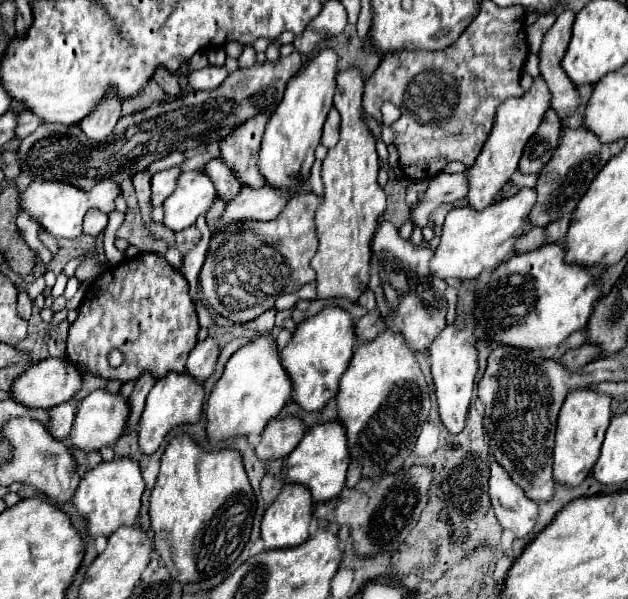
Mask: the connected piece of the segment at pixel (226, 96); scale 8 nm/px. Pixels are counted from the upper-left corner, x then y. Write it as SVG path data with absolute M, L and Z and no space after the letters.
M292 52L286 58L280 58L276 62L266 60L264 64L254 64L252 68L240 68L232 74L228 74L228 78L222 82L222 86L218 86L212 92L188 92L186 96L178 98L178 100L168 100L160 106L152 106L144 112L136 112L132 116L124 116L118 120L114 132L110 138L102 140L102 142L90 142L88 136L80 130L78 124L66 126L66 124L42 124L38 130L34 130L30 136L26 136L20 142L18 154L20 154L20 164L22 170L28 172L34 180L58 180L58 182L70 182L82 190L90 190L94 184L98 184L100 180L114 180L114 182L122 182L124 178L132 176L136 170L144 170L148 168L152 162L164 158L166 154L180 150L186 152L188 148L196 148L202 144L210 144L216 140L222 140L224 136L228 136L236 126L244 124L246 120L250 120L252 116L256 116L258 112L262 114L272 114L274 108L280 104L282 96L284 96L284 88L288 84L288 80L302 68L302 56L298 52Z

